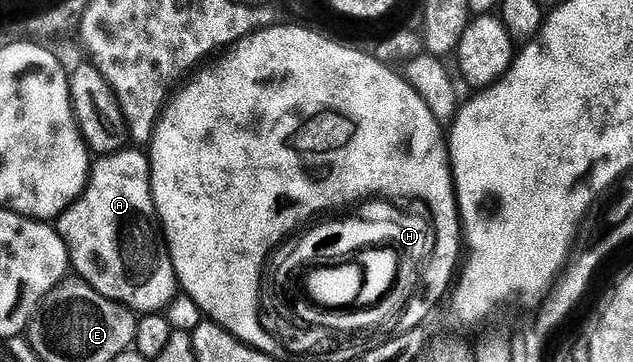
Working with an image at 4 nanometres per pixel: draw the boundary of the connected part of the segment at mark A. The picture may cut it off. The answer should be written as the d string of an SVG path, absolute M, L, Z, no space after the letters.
M123 148L117 150L114 154L99 157L97 161L91 165L90 178L86 182L86 189L83 190L82 195L78 197L71 206L58 215L56 219L56 229L70 253L70 265L73 273L77 275L81 281L87 282L96 292L100 292L100 296L104 296L113 302L118 302L121 306L127 306L130 310L145 316L165 311L167 309L165 306L168 305L177 294L180 294L180 287L178 285L178 277L174 271L174 265L170 259L170 250L166 246L166 235L162 233L162 223L158 221L158 209L154 206L154 197L152 196L152 188L150 187L150 159L143 151L141 154L138 150L141 149Z

